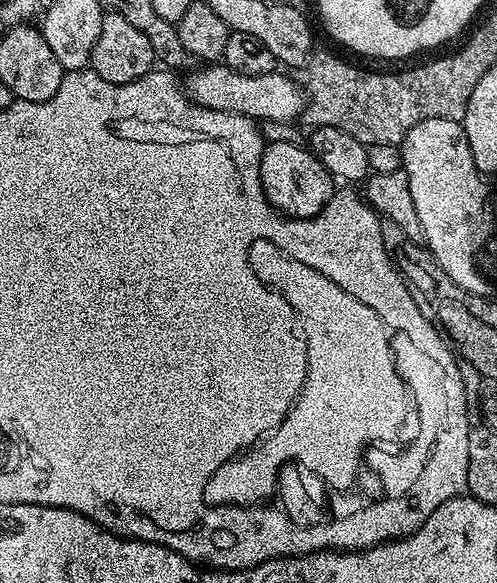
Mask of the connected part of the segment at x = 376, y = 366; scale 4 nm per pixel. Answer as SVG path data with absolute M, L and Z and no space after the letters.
M257 239L251 244L247 262L263 285L274 289L287 300L289 307L293 307L298 328L307 345L307 372L305 383L283 422L262 438L261 443L217 467L215 474L205 483L203 500L212 507L230 507L234 501L254 500L270 492L275 469L287 457L299 457L312 469L323 473L333 485L346 485L351 473L355 472L362 443L370 437L388 434L403 417L403 386L395 377L388 356L392 338L377 311L361 303L361 299L353 299L349 291L341 291L341 287L337 287L333 279L325 279L321 271L313 271L313 267L305 267L305 263L297 263L297 259L289 259L289 255L285 255L281 247L269 243L269 239Z

